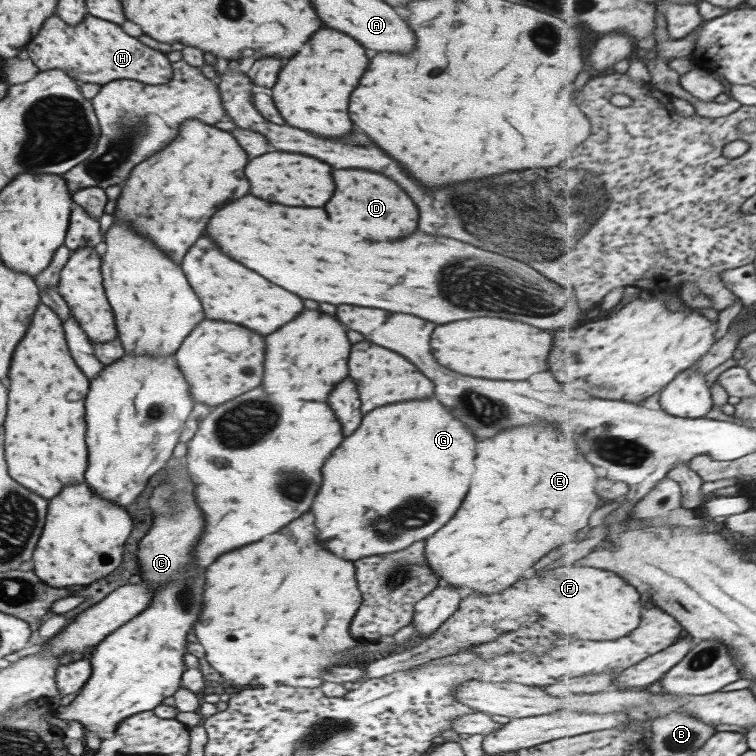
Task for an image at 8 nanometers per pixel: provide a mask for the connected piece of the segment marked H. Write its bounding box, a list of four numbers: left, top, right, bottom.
[25,14,171,85]

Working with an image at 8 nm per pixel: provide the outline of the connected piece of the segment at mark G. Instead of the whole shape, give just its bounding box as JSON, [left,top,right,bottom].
[311,398,475,560]

